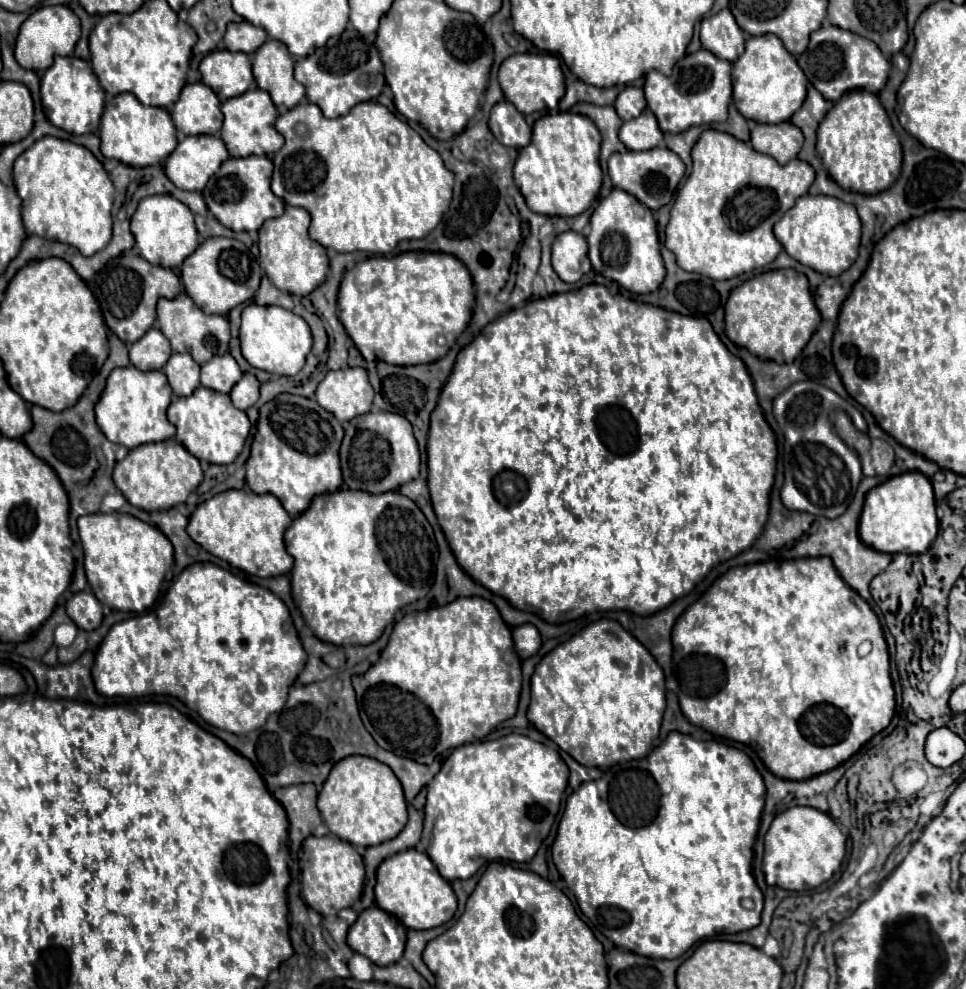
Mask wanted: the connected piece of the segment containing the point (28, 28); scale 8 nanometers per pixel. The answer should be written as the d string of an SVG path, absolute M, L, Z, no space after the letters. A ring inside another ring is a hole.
M44 6L36 10L20 28L16 40L16 60L22 68L44 72L52 66L54 56L70 56L80 38L80 20L68 6Z

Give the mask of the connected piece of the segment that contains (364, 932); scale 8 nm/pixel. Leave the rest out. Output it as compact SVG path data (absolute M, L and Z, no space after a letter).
M370 906L358 914L358 920L348 930L348 946L370 958L378 966L388 966L400 960L406 946L406 928L396 916L378 906Z

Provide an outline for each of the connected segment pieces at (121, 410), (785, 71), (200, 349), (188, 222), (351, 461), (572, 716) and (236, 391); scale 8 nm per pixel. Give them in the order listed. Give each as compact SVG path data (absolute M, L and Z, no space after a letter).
M134 366L116 368L106 388L96 404L96 422L110 442L122 444L126 448L136 448L140 444L162 442L176 434L176 428L166 418L166 408L172 400L172 388L164 376L164 372L142 372Z
M754 36L748 38L744 54L732 64L732 98L744 118L762 124L780 124L790 120L802 106L806 98L806 76L778 36Z
M178 294L176 300L160 300L158 302L158 328L164 332L164 336L170 340L174 352L188 352L198 364L208 362L214 356L222 356L228 352L228 342L230 342L230 326L226 316L218 314L204 314L188 294Z
M170 194L148 196L140 200L138 210L132 216L132 234L136 238L140 256L144 256L150 264L160 264L164 268L178 268L198 248L194 214L186 204Z
M370 412L344 424L346 436L340 448L340 464L344 484L350 490L364 490L370 494L382 494L398 490L402 484L418 478L420 454L412 432L412 426L404 416L392 412Z
M598 620L542 658L532 674L532 700L528 720L564 752L586 768L644 758L658 738L666 708L664 672L652 654L616 620Z
M244 374L240 378L240 382L232 388L230 398L236 404L236 408L248 410L250 406L254 406L258 402L258 390L260 390L260 382L256 380L256 376Z

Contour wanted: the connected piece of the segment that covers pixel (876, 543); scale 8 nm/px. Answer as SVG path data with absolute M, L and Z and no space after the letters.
M902 472L868 492L862 516L860 538L866 546L888 554L922 554L938 534L934 490L922 472Z

